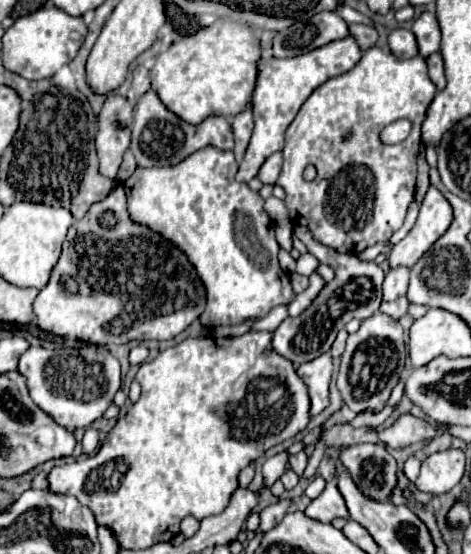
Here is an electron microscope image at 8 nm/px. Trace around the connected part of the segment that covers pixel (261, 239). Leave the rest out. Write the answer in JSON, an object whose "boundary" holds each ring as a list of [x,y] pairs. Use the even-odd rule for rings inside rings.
{"boundary":[[[206,147],[192,153],[186,161],[172,167],[138,167],[134,175],[124,183],[128,195],[128,213],[134,223],[152,227],[158,235],[164,235],[170,243],[176,243],[188,261],[196,267],[206,287],[206,309],[200,321],[206,329],[218,325],[238,325],[242,321],[258,321],[278,305],[288,305],[296,295],[292,291],[290,275],[278,265],[278,243],[274,239],[274,223],[264,211],[264,199],[248,189],[246,183],[236,183],[234,175],[238,163],[232,151],[220,151]]]}

